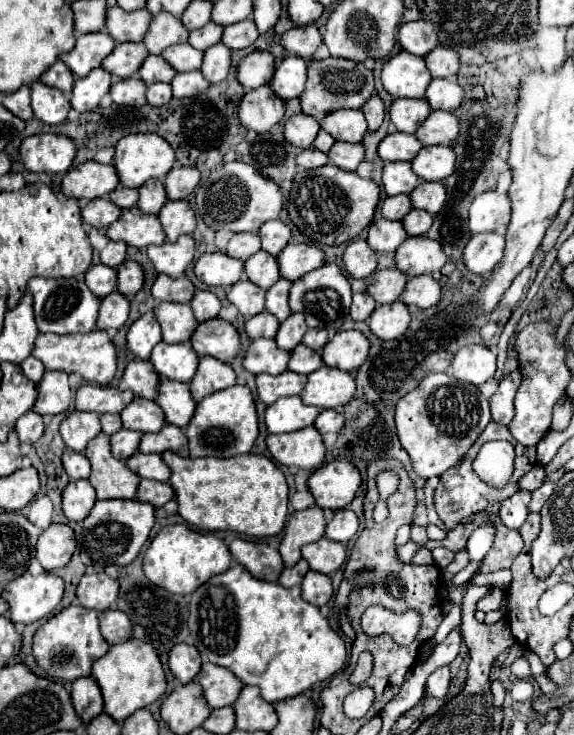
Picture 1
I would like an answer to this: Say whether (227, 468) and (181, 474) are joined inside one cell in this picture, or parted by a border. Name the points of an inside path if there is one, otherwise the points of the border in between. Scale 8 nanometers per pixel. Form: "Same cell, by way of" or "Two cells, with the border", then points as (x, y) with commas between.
Same cell, by way of (204, 475)

